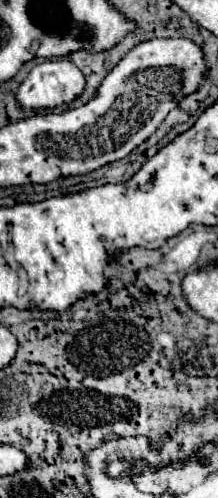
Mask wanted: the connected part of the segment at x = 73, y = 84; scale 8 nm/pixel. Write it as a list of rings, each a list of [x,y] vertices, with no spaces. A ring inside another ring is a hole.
[[[48,59],[36,65],[16,91],[16,101],[24,111],[54,109],[72,103],[86,87],[82,71],[68,59]]]

